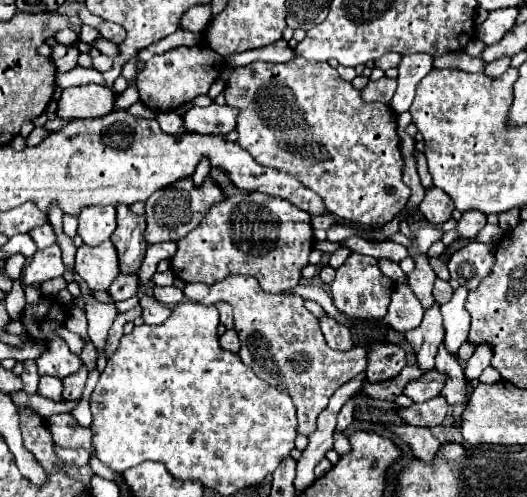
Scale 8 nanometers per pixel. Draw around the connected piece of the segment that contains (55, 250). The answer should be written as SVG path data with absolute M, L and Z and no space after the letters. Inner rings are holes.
M58 245L37 250L32 263L24 269L24 283L44 283L48 279L60 277L64 273L64 263L62 263L61 249Z

